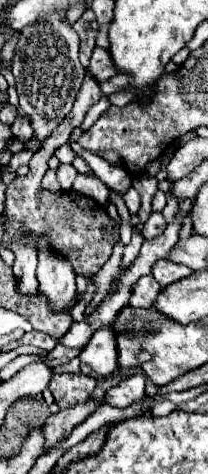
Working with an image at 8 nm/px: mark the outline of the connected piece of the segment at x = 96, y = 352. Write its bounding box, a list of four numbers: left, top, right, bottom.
[79,325,117,375]

